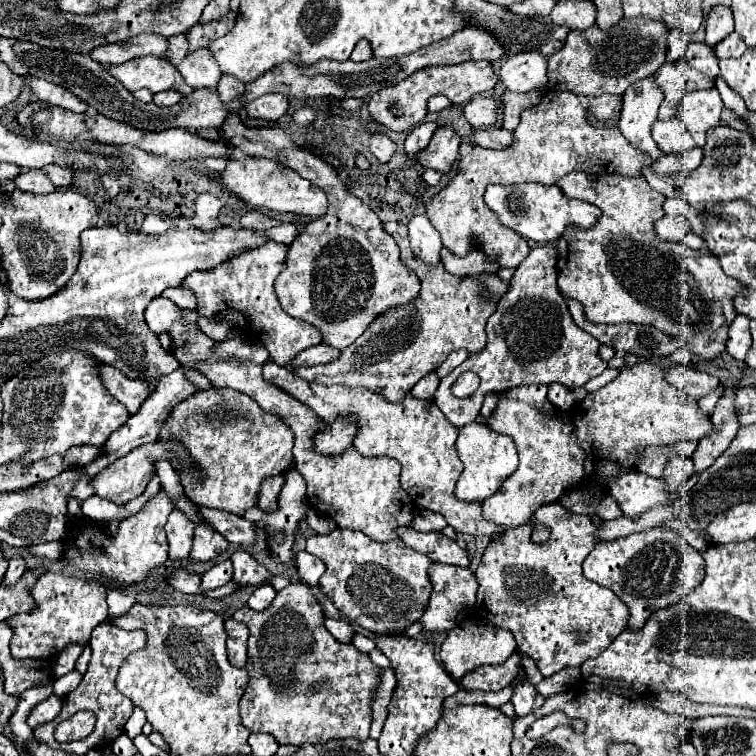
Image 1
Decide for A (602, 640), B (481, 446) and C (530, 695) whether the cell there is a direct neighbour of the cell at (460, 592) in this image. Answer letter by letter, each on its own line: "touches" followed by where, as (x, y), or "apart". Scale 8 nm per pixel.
A: touches (476, 591)
B: apart
C: apart

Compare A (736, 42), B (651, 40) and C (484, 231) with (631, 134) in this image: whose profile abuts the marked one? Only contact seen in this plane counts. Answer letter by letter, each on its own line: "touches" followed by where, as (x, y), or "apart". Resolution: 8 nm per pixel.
A: apart
B: touches (635, 81)
C: touches (625, 136)

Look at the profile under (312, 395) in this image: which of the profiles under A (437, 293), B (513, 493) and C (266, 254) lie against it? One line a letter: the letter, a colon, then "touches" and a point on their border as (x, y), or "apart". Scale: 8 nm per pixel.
A: touches (348, 388)
B: touches (489, 520)
C: touches (277, 363)

